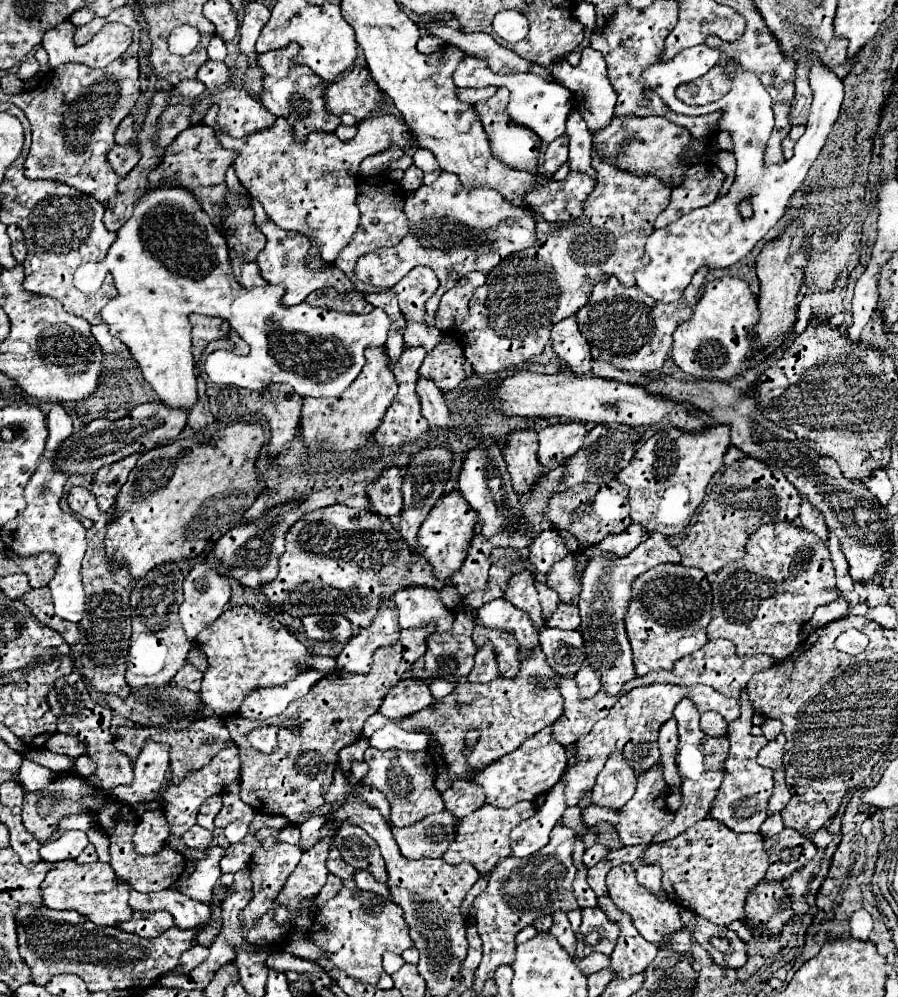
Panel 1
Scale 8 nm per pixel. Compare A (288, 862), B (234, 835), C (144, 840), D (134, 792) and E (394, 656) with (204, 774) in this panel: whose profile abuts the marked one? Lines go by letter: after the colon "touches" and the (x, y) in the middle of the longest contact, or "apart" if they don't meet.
A: apart
B: apart
C: touches (166, 820)
D: touches (162, 790)
E: touches (239, 757)

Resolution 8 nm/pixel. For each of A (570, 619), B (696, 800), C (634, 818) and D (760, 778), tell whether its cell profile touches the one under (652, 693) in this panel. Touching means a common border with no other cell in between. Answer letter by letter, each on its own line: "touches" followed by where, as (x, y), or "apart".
A: apart
B: touches (692, 703)
C: touches (648, 770)
D: touches (740, 712)

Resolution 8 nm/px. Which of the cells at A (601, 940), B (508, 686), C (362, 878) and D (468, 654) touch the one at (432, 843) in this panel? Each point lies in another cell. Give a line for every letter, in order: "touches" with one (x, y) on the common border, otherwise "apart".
A: apart
B: touches (452, 813)
C: apart
D: apart

